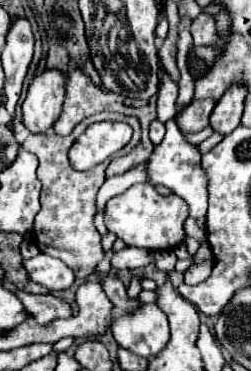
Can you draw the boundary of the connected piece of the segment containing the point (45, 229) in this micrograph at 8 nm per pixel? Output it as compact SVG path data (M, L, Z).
M96 113L88 119L84 119L68 137L54 135L54 131L46 135L28 135L28 139L22 143L22 147L30 153L34 153L40 161L38 165L38 179L42 183L42 193L40 193L40 211L34 219L34 237L36 237L36 247L40 253L56 257L64 261L76 275L76 279L84 281L88 275L92 275L94 267L102 261L102 247L100 247L100 233L94 227L92 215L96 211L94 199L96 191L104 183L104 169L112 159L106 159L100 167L88 169L88 171L76 171L70 161L68 161L68 151L76 137L84 133L84 129L96 121L124 121L134 129L134 139L124 147L122 155L126 155L132 147L140 143L140 123L136 117L126 117L122 113Z

